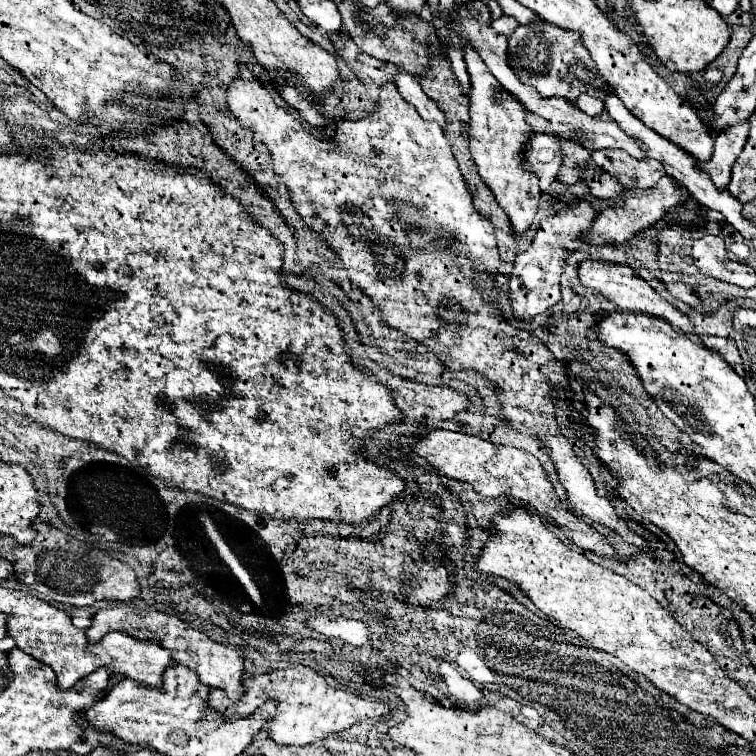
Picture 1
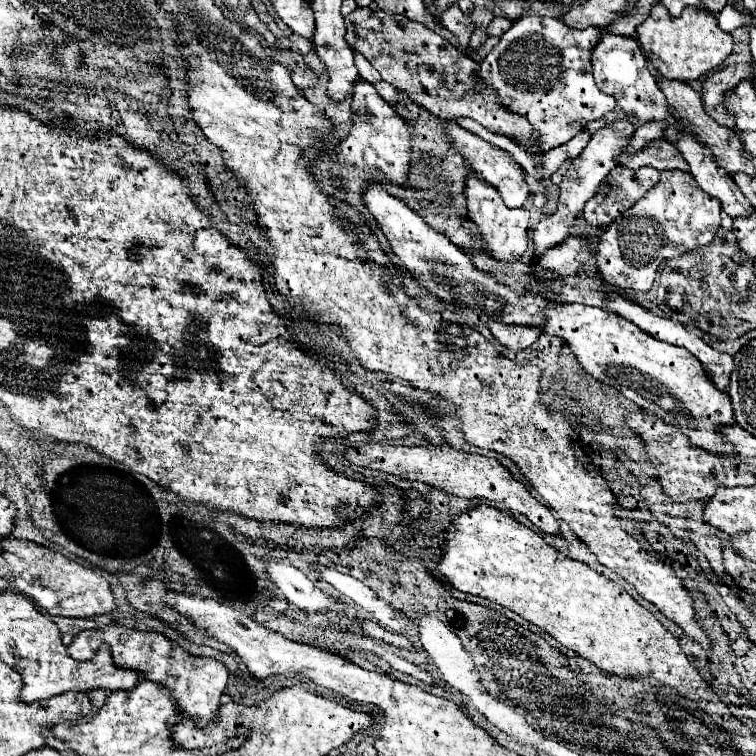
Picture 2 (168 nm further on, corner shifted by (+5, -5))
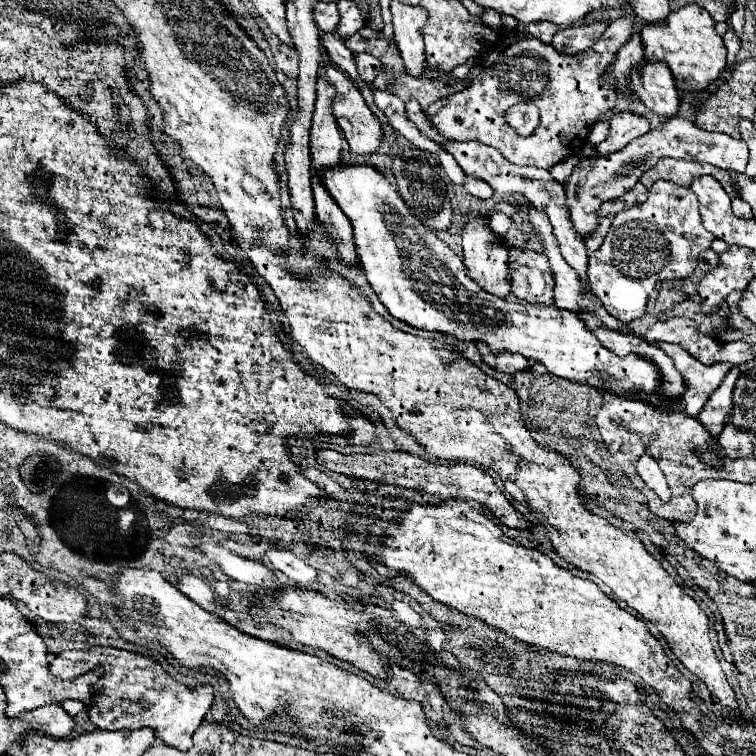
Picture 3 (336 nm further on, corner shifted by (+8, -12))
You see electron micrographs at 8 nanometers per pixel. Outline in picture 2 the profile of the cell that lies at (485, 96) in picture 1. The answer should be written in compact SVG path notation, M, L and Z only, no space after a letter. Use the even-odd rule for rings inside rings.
M475 173L467 177L467 187L465 187L465 195L467 195L467 209L471 213L471 221L475 221L477 229L481 231L485 245L483 251L491 253L493 257L501 259L501 261L517 261L525 249L527 249L527 229L529 229L529 211L525 207L519 209L509 209L503 199L499 197L499 191L489 185L487 181L479 179Z

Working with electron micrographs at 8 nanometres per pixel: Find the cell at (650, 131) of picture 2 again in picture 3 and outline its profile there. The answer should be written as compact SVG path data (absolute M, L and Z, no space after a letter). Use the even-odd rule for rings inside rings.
M670 118L666 120L660 128L650 130L648 134L632 140L626 148L612 152L612 154L598 154L596 158L588 160L582 158L574 172L564 180L564 190L566 190L566 208L570 212L570 222L576 230L576 234L586 240L596 228L598 228L598 210L604 202L612 198L620 198L626 194L630 188L634 188L642 174L650 170L660 156L670 156L670 158L682 158L682 160L696 160L696 162L708 162L712 166L718 166L722 170L730 172L744 172L748 164L748 146L744 140L736 140L724 134L712 134L704 132L694 126L694 122L688 122L684 118Z

